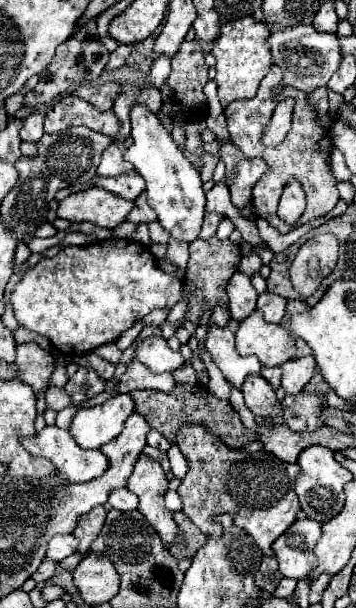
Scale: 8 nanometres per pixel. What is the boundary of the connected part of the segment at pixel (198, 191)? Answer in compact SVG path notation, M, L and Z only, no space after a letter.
M134 103L130 111L130 119L132 119L130 137L134 143L126 149L124 159L132 163L134 169L144 177L148 203L156 211L160 225L168 229L170 235L178 241L190 243L198 239L202 217L204 217L204 205L206 205L198 171L190 165L184 153L174 145L170 133L164 129L158 115L154 115L148 107Z

